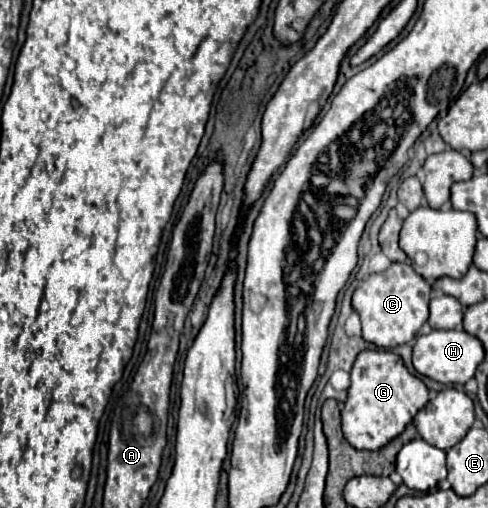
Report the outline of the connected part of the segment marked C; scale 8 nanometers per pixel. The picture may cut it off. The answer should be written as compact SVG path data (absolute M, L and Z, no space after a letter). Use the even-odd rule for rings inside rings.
M391 263L389 269L383 273L369 275L353 293L353 309L359 313L361 327L363 327L363 339L383 347L393 349L397 345L409 343L421 325L429 317L429 297L431 297L431 285L413 271L407 263Z

